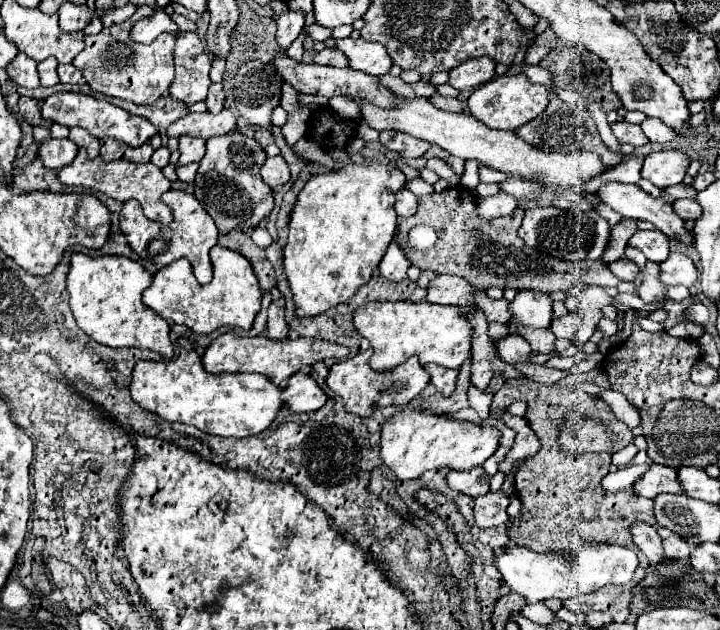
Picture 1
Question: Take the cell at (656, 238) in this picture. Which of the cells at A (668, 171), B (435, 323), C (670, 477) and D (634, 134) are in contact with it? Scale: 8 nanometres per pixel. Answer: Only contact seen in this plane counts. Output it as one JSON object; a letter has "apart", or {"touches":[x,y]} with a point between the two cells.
{"A":"apart","B":"apart","C":"apart","D":"apart"}

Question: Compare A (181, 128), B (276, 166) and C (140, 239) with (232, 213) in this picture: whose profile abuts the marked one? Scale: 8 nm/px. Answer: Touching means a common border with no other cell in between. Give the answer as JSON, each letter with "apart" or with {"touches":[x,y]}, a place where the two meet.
{"A":{"touches":[222,135]},"B":{"touches":[263,178]},"C":{"touches":[206,212]}}

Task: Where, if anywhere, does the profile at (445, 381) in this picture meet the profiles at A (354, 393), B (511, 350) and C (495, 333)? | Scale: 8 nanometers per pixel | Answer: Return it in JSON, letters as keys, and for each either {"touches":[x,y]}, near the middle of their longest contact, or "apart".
{"A":{"touches":[427,372]},"B":"apart","C":"apart"}

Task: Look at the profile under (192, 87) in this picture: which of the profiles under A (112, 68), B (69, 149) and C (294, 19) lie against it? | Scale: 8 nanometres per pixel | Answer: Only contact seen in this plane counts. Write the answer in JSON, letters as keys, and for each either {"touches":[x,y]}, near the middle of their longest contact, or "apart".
{"A":{"touches":[173,63]},"B":"apart","C":"apart"}

